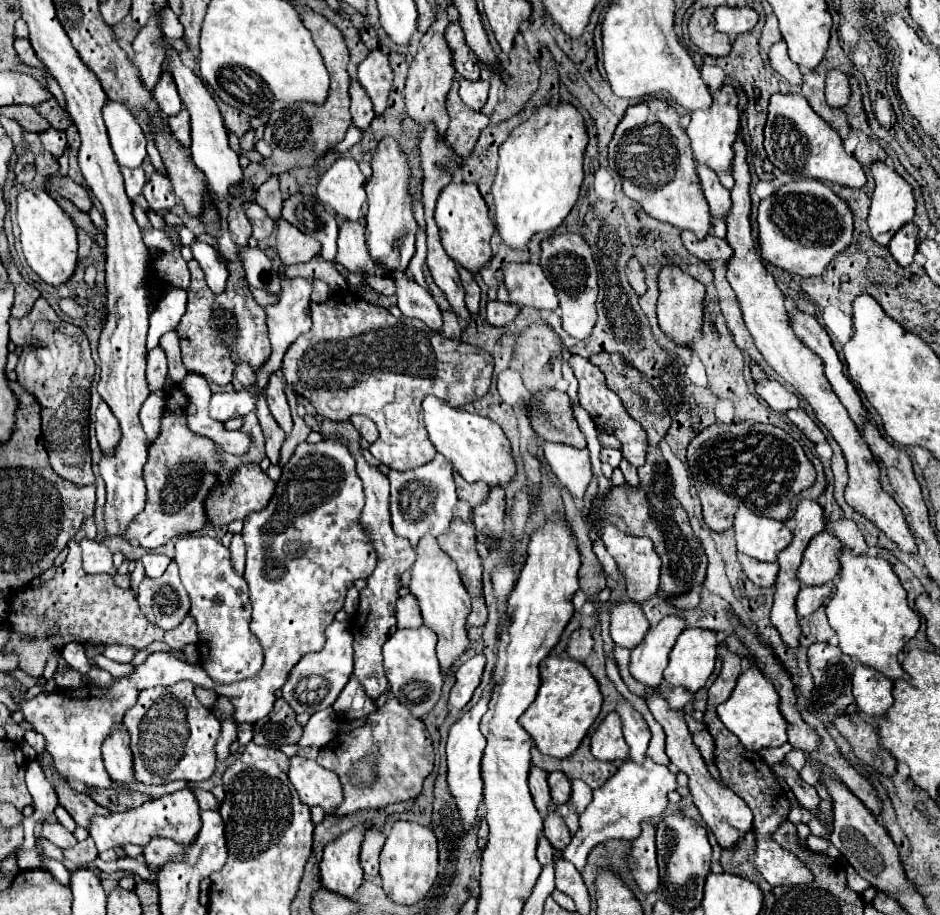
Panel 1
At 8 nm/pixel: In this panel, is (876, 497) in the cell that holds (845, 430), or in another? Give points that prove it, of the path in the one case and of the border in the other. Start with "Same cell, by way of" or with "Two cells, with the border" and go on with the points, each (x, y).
Same cell, by way of (860, 463)

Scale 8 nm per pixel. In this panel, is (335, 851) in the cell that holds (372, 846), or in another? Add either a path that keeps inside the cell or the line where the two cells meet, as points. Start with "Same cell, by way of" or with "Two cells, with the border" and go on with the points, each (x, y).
Two cells, with the border (365, 879), (365, 874), (362, 865), (360, 864), (360, 850), (362, 842), (364, 842), (365, 835), (368, 833), (368, 830), (371, 830), (372, 828)

